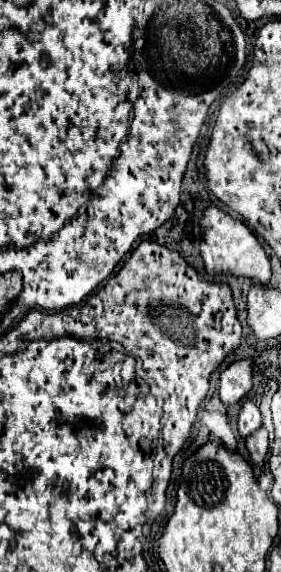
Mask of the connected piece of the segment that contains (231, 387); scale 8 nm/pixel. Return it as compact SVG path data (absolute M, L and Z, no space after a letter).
M249 358L229 364L221 372L221 380L219 380L221 402L225 406L235 406L235 404L243 402L245 396L249 396L249 392L253 388L251 378L253 378L253 374L251 374L251 360Z

